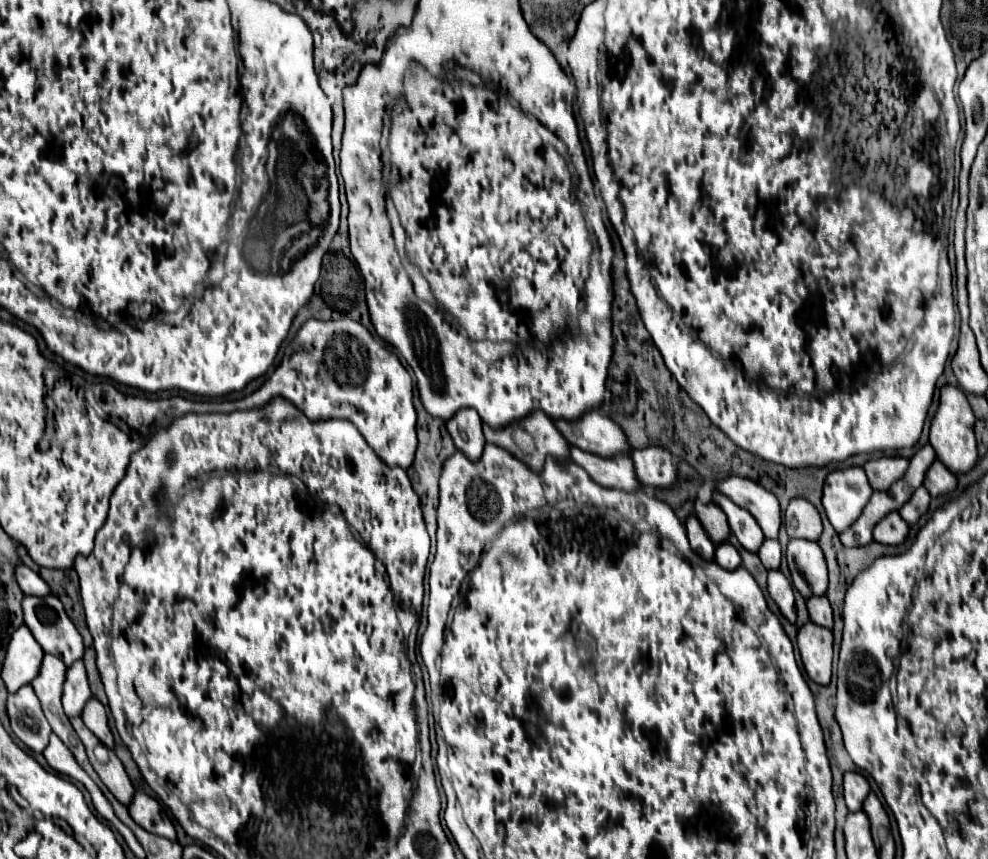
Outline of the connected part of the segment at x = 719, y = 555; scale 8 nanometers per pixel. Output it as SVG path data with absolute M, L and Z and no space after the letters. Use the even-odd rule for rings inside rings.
M725 541L715 551L715 563L719 563L723 569L733 571L735 567L741 565L741 555L739 555L739 551L729 541Z

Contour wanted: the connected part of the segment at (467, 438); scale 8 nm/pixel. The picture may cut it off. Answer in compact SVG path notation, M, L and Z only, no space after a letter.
M461 409L455 419L447 423L447 431L451 433L457 449L471 461L479 461L483 455L485 439L483 439L483 421L475 409Z

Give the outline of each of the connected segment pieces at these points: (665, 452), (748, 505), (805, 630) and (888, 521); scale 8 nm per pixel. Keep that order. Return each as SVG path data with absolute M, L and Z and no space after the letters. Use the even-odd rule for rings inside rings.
M645 447L631 453L637 479L643 487L671 487L679 481L679 469L667 447Z
M729 477L715 483L715 487L739 507L749 509L767 539L777 539L781 527L781 507L779 499L775 499L771 491L759 487L759 483L753 483L753 479L747 477Z
M809 621L799 629L797 643L807 675L819 685L829 685L833 663L833 633Z
M895 511L887 515L883 521L879 521L873 529L873 539L885 545L899 545L905 541L907 535L909 535L909 525Z

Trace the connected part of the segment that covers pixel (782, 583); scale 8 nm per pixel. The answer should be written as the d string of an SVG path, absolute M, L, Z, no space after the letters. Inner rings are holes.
M769 571L767 583L769 583L769 595L779 605L781 613L791 623L795 623L797 609L795 609L795 597L793 597L793 585L791 585L791 581L781 571Z

